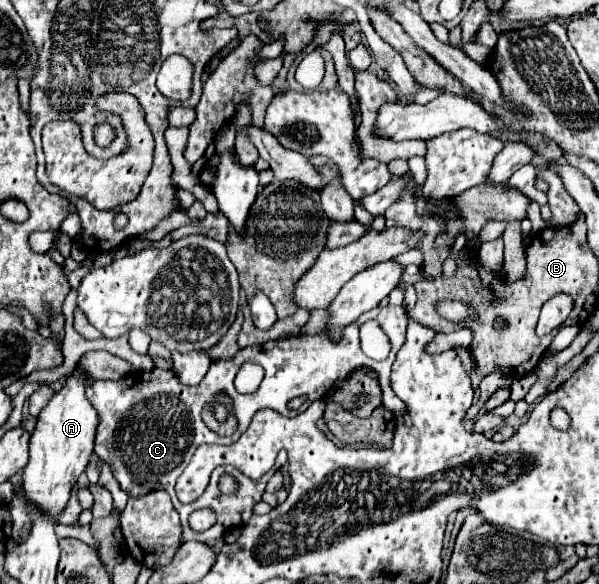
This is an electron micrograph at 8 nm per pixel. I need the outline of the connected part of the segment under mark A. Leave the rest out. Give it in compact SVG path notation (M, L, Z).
M76 368L38 414L36 430L30 438L30 460L22 478L22 490L26 498L50 514L50 518L64 510L72 486L88 466L88 458L94 450L96 424L96 410L86 400L86 372Z

